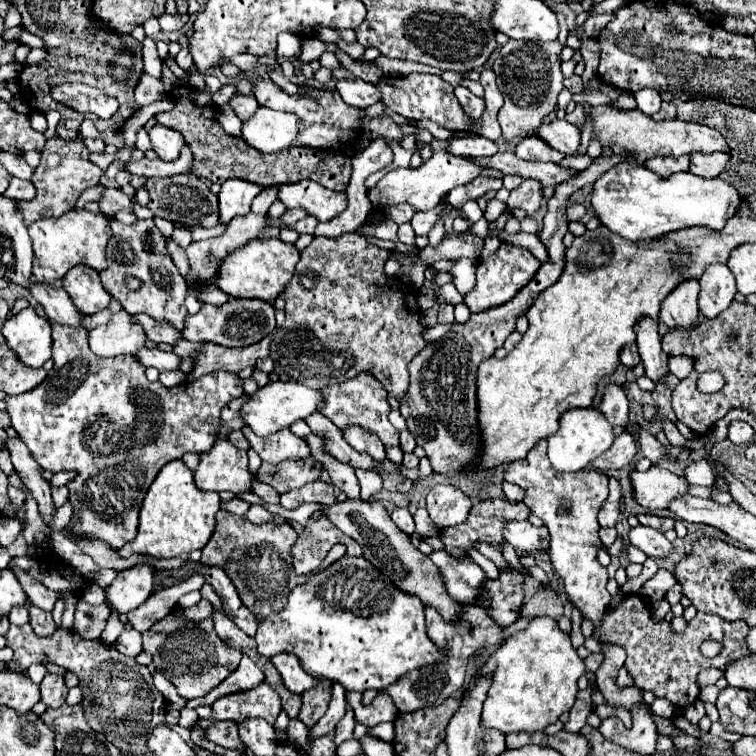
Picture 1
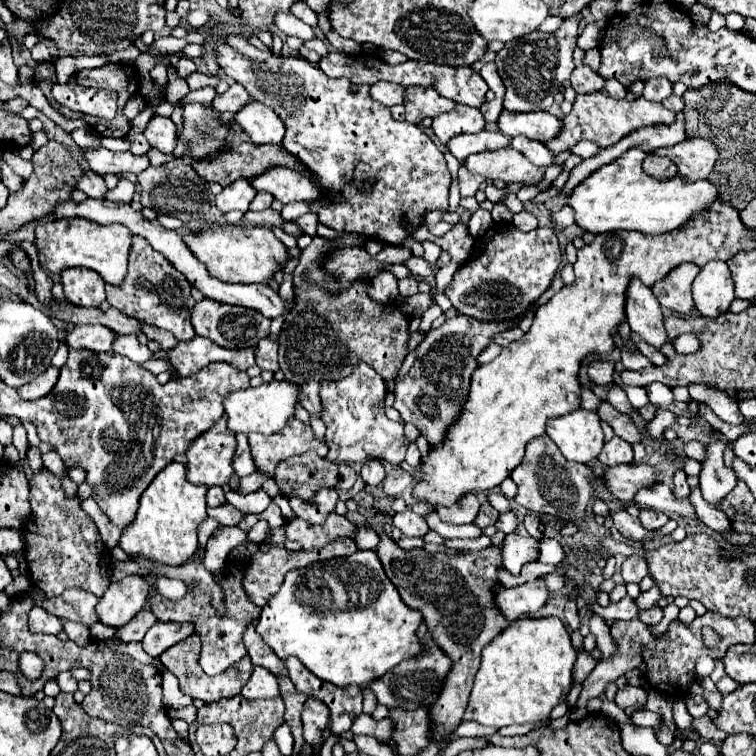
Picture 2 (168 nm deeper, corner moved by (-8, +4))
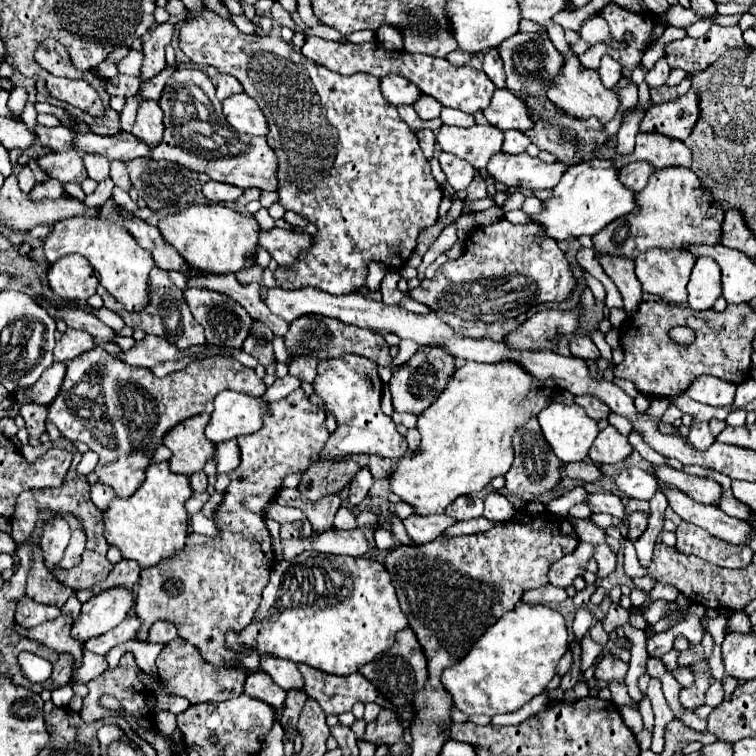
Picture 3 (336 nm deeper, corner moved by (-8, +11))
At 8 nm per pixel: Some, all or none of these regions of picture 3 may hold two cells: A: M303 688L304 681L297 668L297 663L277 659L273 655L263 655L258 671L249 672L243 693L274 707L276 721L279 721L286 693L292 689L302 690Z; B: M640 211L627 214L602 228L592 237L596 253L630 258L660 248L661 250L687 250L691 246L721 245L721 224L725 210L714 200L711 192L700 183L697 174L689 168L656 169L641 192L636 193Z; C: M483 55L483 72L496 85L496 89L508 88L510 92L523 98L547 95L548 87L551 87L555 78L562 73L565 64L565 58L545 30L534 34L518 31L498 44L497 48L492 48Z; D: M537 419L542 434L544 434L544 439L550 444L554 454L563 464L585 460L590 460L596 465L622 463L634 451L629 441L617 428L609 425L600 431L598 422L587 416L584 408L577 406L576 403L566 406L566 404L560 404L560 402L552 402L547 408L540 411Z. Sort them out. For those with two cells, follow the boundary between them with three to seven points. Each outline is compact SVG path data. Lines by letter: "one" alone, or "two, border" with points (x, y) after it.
A: two, border (259, 669), (262, 669), (286, 692)
B: one
C: two, border (496, 48), (505, 75), (505, 87)
D: two, border (601, 431), (589, 447), (588, 459)

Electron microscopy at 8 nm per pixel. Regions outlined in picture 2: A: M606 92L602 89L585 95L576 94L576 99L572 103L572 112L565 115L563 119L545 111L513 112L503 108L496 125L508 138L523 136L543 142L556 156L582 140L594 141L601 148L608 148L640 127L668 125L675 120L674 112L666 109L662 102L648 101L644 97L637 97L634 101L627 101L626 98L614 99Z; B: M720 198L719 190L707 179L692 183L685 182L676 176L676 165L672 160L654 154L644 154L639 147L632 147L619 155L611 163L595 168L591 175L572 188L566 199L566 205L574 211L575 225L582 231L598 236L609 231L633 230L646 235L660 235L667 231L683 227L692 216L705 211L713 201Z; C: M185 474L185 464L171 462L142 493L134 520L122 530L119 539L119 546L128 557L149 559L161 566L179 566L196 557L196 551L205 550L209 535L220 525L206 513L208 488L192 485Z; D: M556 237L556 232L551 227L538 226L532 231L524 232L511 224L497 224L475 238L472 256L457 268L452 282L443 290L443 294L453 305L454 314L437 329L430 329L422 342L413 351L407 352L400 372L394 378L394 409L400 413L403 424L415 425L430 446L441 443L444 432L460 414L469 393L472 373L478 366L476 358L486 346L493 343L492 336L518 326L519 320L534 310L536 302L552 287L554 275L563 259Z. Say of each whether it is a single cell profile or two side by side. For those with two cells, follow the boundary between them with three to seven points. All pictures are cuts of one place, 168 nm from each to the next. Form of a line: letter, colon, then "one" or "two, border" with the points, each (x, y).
A: two, border (561, 119), (559, 131), (543, 142)
B: two, border (645, 154), (641, 162), (641, 169), (645, 174), (660, 180), (675, 176)
C: two, border (207, 516), (196, 527), (199, 549)
D: two, border (454, 313), (487, 322), (518, 321)

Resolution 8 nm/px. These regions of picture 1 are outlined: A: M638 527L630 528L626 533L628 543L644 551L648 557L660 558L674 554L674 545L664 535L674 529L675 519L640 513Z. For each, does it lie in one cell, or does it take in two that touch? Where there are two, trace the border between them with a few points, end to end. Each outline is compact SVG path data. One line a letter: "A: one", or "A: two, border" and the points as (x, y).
A: two, border (640, 525), (651, 526), (663, 534)

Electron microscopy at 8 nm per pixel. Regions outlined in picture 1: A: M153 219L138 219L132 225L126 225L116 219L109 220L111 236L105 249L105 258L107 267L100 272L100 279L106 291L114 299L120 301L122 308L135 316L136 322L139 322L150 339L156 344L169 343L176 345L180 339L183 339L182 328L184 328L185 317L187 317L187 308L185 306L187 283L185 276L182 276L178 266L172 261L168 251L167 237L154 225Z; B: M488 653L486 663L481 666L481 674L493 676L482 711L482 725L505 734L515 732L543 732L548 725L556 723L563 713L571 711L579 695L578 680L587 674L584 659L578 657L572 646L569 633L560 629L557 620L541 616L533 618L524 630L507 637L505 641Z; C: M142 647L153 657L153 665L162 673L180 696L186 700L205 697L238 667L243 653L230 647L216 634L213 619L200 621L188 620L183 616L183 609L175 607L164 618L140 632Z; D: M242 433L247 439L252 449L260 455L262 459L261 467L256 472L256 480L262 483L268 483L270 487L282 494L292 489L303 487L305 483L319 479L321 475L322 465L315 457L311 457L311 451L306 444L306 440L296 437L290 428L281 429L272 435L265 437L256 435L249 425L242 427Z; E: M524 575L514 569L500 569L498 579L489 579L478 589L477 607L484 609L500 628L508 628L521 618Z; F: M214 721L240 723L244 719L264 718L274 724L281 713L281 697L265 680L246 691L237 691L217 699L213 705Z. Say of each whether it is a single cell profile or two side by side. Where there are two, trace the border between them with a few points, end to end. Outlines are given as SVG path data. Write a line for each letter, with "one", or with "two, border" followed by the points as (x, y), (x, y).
A: two, border (134, 315), (145, 312), (156, 319), (167, 320), (180, 330)
B: one
C: one
D: two, border (310, 456), (300, 459), (282, 460), (276, 463), (265, 460), (263, 462)
E: one
F: one

